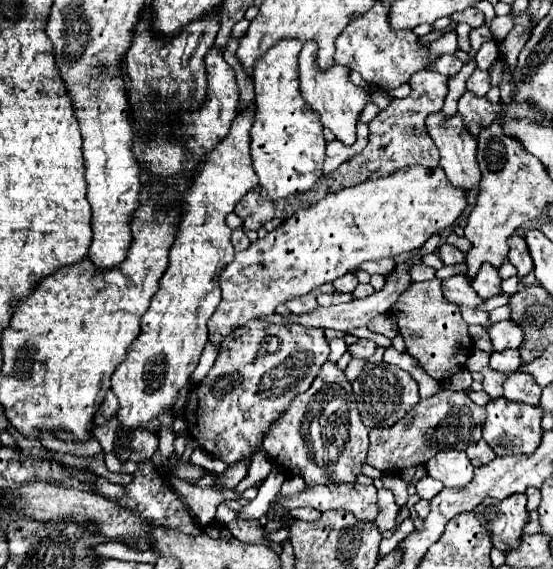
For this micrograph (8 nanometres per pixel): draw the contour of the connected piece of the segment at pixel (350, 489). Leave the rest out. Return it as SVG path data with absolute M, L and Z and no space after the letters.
M344 483L344 485L324 485L308 487L306 491L282 499L286 509L312 507L318 511L344 509L350 511L358 521L374 521L378 517L378 497L374 485Z

